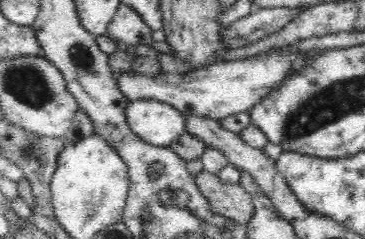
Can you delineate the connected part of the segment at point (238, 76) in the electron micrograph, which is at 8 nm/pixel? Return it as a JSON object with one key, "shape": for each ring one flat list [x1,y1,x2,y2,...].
{"shape":[[271,53,271,55,259,55,243,61,227,61,227,63,213,63,199,67,197,71,191,71,187,75,179,73,159,73,157,77,135,73,133,69,115,73,115,81,123,97,129,101,163,101,165,105,173,105,177,111,181,111,187,117,205,117,221,121,229,115,247,113,259,99,265,99,275,85,279,85,293,69,301,69,305,63,305,53]]}

